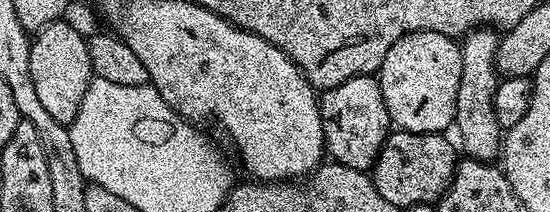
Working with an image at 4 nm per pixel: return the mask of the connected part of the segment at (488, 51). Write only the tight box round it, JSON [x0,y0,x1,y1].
[454,27,501,162]

